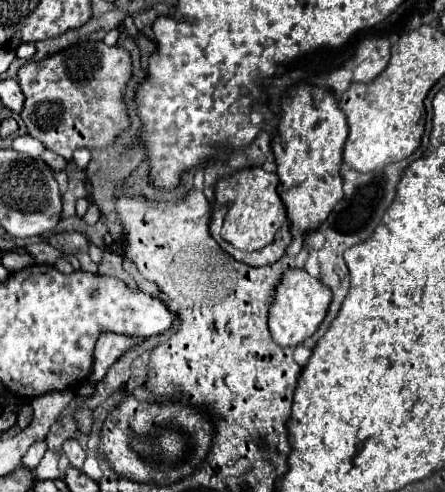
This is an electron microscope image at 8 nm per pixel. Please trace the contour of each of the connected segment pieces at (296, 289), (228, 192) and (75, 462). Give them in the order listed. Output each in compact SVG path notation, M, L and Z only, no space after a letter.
M304 268L286 270L274 290L274 300L268 306L268 326L274 342L280 346L302 344L304 338L316 332L330 304L332 304L332 290L328 290L328 286L322 280L310 276Z
M260 166L242 168L232 176L224 176L216 184L216 200L208 220L210 236L238 262L250 266L268 266L278 262L292 242L286 206L278 194L280 180L276 174Z
M66 440L64 446L62 446L62 450L64 450L68 462L70 462L74 468L82 470L82 464L84 464L84 460L86 460L86 452L84 452L84 448L80 446L80 442L78 442L78 440Z

